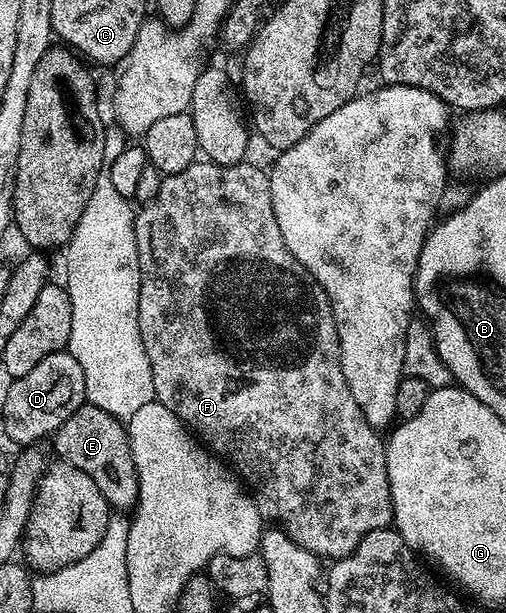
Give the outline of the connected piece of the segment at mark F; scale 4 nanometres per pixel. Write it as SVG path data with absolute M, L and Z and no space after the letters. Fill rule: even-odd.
M196 159L192 165L185 167L185 171L166 174L157 195L153 195L153 199L140 208L143 210L139 209L134 214L141 271L137 303L141 343L145 347L145 355L149 355L155 400L180 417L214 456L229 463L230 468L245 482L263 518L278 523L301 547L316 557L338 559L352 553L357 543L369 535L369 531L385 529L392 524L387 447L380 430L367 422L361 407L357 407L357 399L353 399L353 391L349 391L349 383L345 383L345 375L339 366L339 336L335 316L325 291L312 279L311 272L291 254L289 247L285 247L285 239L281 239L281 227L277 227L277 215L273 215L268 170L247 164L217 165L208 159Z

